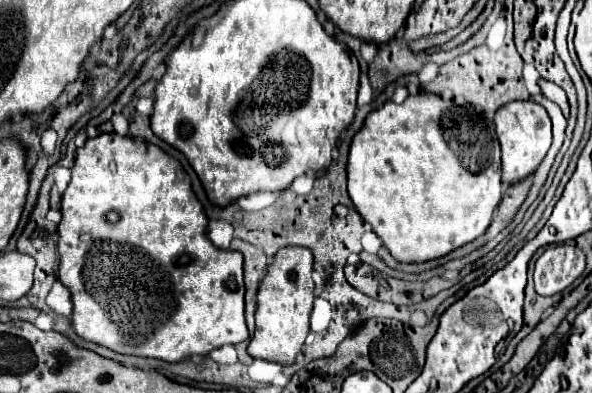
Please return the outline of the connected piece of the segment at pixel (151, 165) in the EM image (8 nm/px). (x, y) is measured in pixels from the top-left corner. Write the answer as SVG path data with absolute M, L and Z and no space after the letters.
M101 133L95 139L87 139L85 145L81 149L77 149L77 157L75 157L75 165L73 165L71 173L73 173L71 183L65 189L63 199L61 199L63 219L57 227L57 233L59 233L57 249L59 249L59 257L61 257L57 277L71 291L71 299L73 299L71 323L79 337L83 337L85 341L93 341L103 347L109 347L117 353L155 357L155 359L163 359L169 363L181 361L183 357L189 357L195 353L207 355L209 351L213 351L217 347L235 345L249 337L249 331L245 325L245 301L243 301L243 295L245 295L243 255L237 251L221 251L209 241L207 217L203 213L203 207L201 207L199 199L195 197L191 183L180 181L185 178L185 172L176 159L167 155L163 149L159 149L153 143L137 143L135 139L121 137L117 133Z

